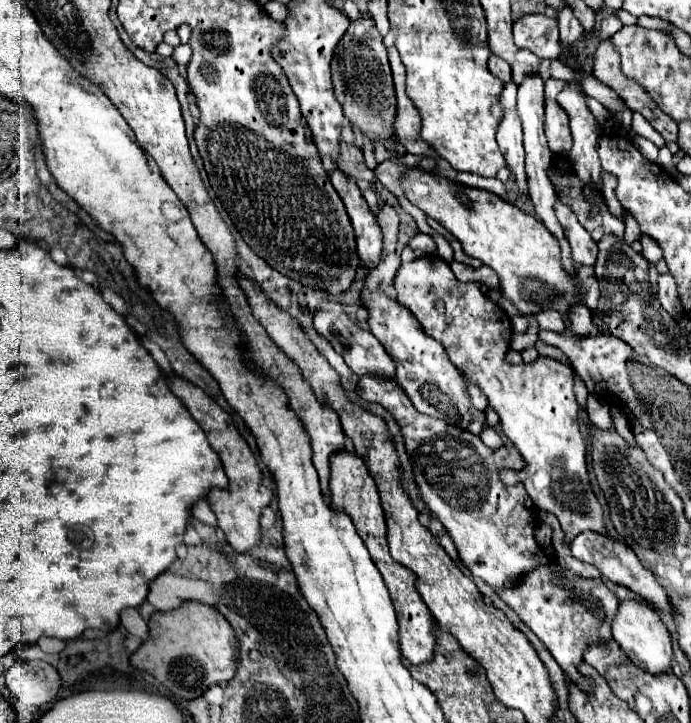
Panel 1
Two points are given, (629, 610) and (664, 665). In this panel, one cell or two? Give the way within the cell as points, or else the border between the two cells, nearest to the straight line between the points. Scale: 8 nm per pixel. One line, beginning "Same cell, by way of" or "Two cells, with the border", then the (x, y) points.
Same cell, by way of (647, 638)

